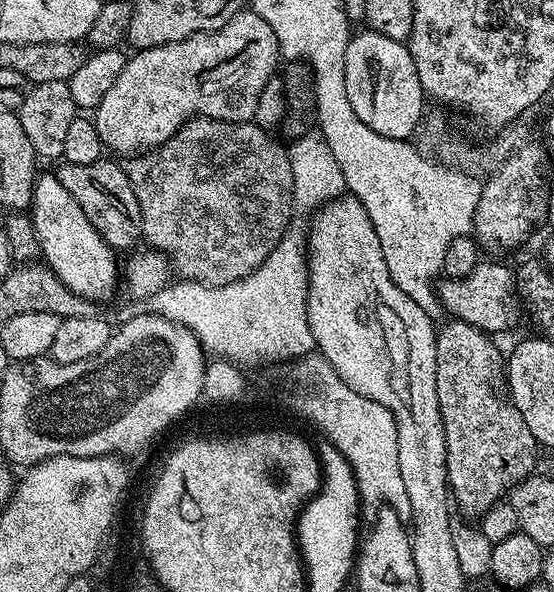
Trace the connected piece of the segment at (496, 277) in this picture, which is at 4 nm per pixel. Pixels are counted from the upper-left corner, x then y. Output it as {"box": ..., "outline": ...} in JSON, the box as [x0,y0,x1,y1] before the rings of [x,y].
{"box":[436,261,522,331],"outline":[[[482,261],[466,277],[441,278],[436,295],[440,298],[441,308],[449,311],[452,319],[461,319],[480,331],[508,331],[519,321],[520,315],[522,319],[522,300],[516,290],[516,277],[513,268],[508,268],[504,263]]]}

